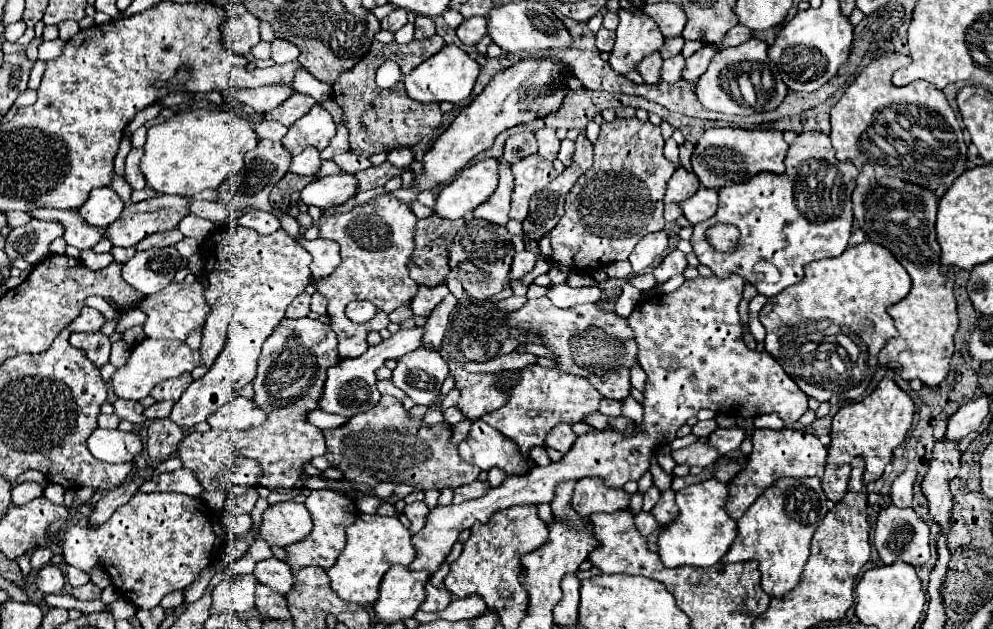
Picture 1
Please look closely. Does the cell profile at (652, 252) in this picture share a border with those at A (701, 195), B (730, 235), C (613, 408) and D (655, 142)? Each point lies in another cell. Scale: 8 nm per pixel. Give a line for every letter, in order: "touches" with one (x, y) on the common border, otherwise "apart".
A: apart
B: apart
C: apart
D: touches (640, 239)

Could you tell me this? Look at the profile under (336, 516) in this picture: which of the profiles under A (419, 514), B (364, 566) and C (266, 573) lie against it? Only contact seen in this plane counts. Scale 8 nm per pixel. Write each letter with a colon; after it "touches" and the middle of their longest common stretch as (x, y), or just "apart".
A: apart
B: touches (345, 542)
C: touches (290, 566)

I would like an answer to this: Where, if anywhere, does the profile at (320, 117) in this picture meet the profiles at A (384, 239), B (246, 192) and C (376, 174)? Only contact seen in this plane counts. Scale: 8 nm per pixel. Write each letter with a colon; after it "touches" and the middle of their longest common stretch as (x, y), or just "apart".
A: apart
B: touches (286, 148)
C: apart

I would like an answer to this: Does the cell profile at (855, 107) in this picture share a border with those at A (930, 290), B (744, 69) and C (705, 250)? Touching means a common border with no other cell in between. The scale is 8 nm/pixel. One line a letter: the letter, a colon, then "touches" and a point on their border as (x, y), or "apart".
A: touches (898, 179)
B: apart
C: touches (839, 159)

